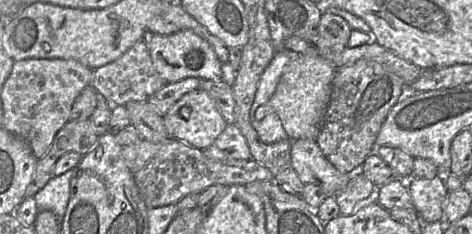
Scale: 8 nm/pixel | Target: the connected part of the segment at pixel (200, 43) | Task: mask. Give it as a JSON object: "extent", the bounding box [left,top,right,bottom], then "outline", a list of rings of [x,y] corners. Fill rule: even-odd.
{"extent":[145,30,222,83],"outline":[[[182,30],[170,35],[150,33],[145,38],[153,65],[166,83],[178,82],[188,77],[201,80],[222,81],[222,63],[211,45],[191,30]]]}

